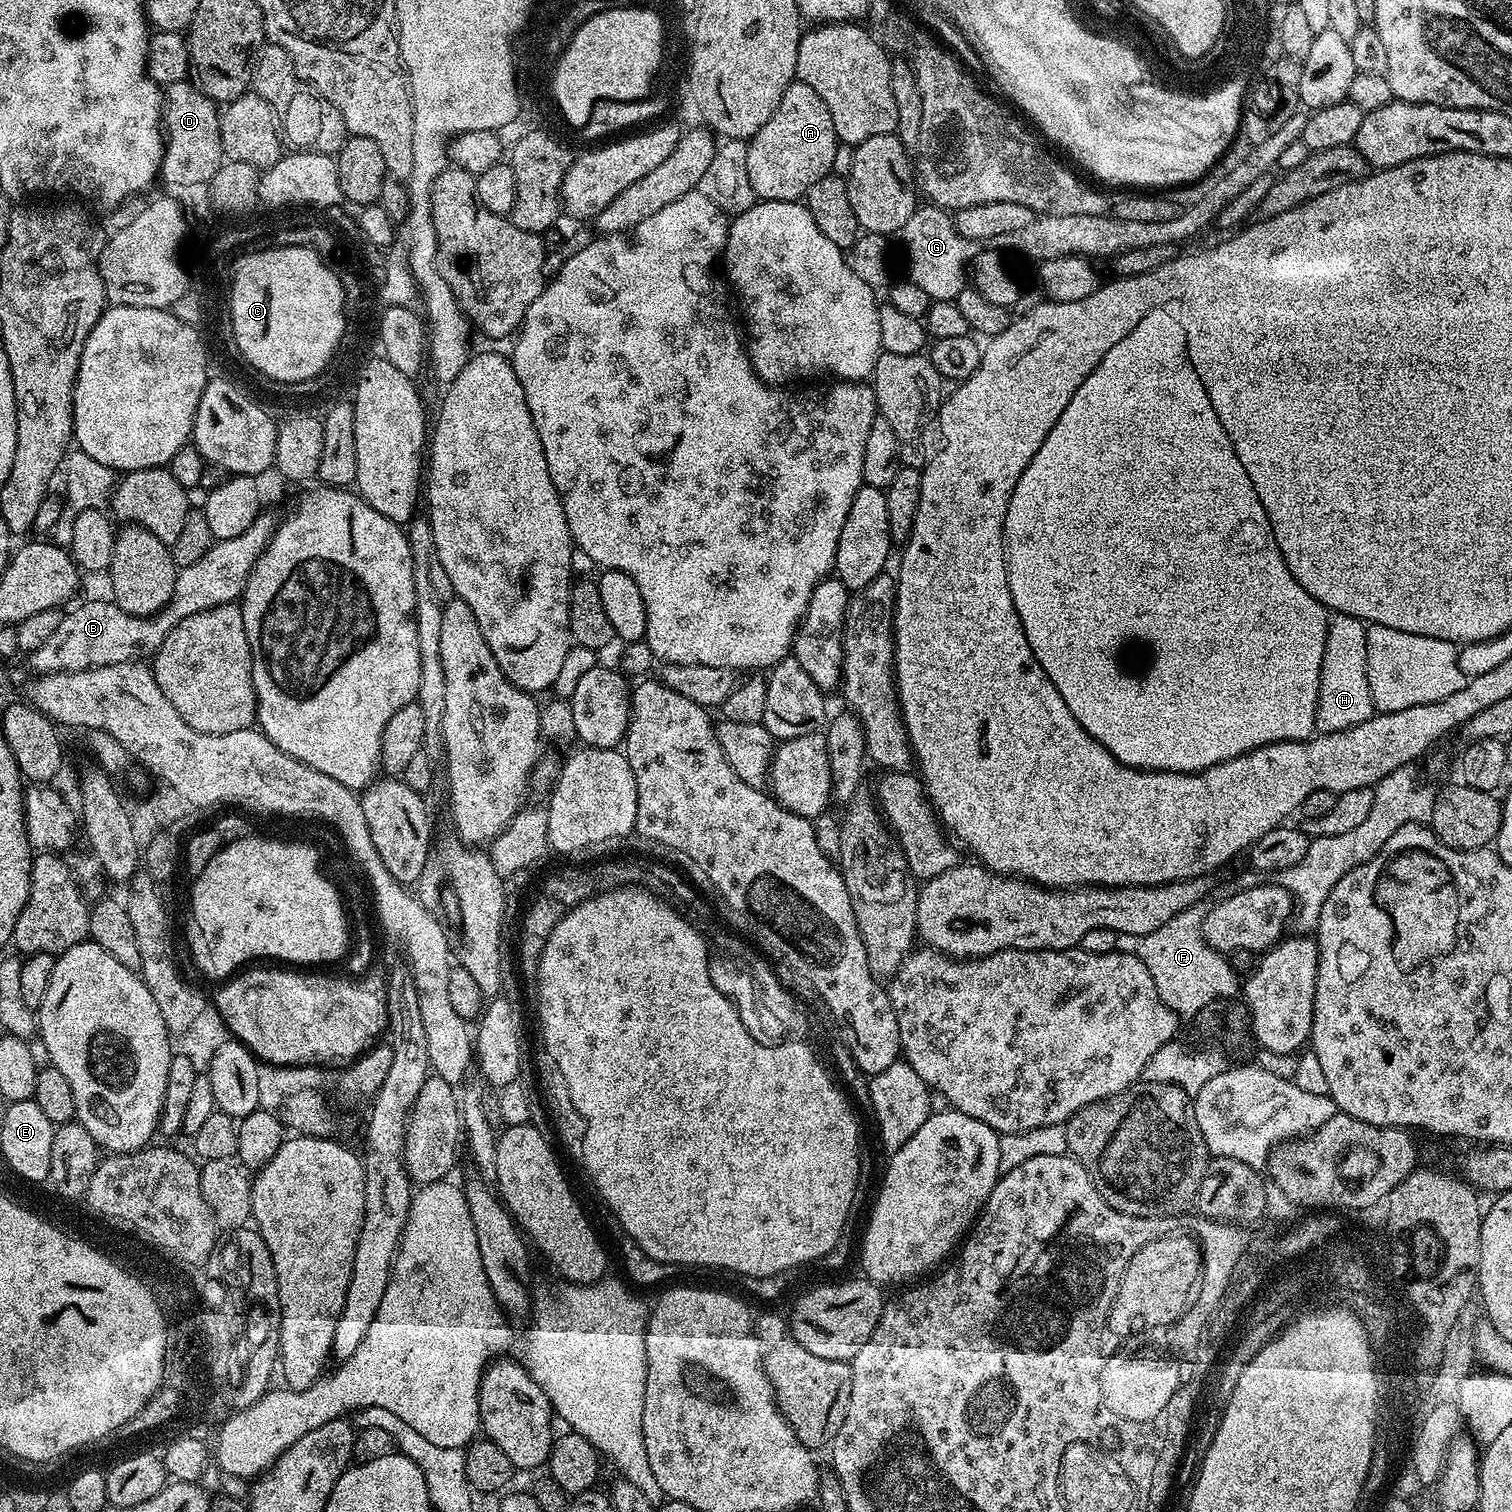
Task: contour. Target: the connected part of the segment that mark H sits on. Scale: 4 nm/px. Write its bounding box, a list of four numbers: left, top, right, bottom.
[1315,613,1375,735]

